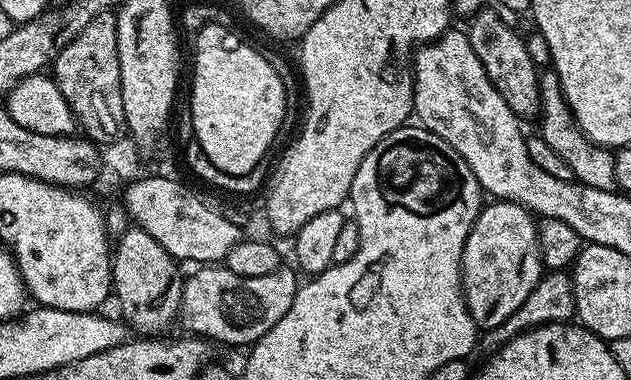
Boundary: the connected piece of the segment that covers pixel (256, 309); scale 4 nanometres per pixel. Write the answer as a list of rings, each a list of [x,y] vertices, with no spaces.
[[[206,264],[195,270],[182,284],[180,323],[193,335],[243,348],[254,345],[279,322],[296,300],[300,285],[293,269],[279,268],[264,276],[240,276],[222,264]]]

